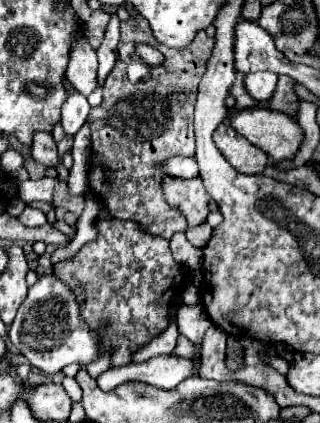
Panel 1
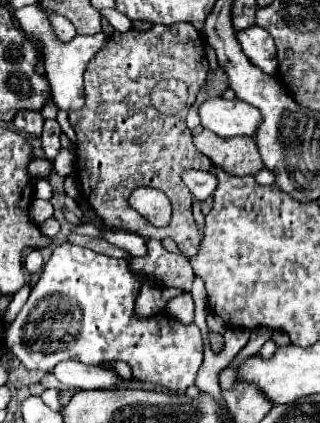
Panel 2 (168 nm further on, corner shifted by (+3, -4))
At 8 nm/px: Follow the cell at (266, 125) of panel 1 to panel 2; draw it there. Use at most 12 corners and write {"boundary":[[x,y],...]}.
{"boundary":[[211,97],[199,105],[201,125],[221,137],[251,135],[259,109]]}

